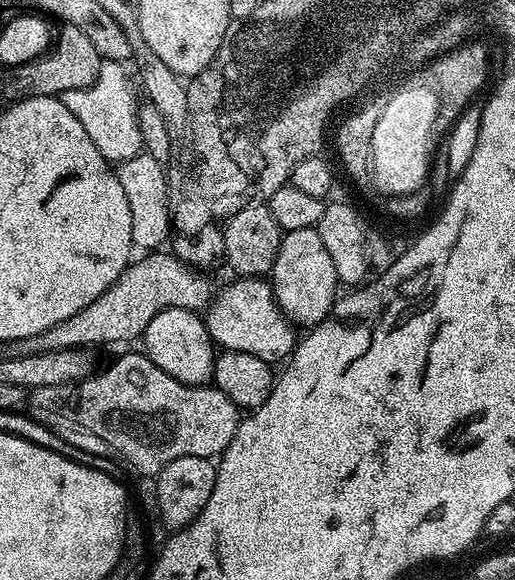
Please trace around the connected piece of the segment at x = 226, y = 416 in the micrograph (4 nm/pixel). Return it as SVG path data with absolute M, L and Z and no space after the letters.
M143 352L124 353L113 365L106 366L101 373L95 373L96 372L93 372L91 375L83 377L81 381L67 381L66 383L55 385L54 387L38 387L37 389L31 390L31 408L41 409L44 413L53 413L54 416L61 417L62 420L69 421L70 424L77 425L80 429L85 429L90 436L97 437L104 445L109 445L109 447L113 449L111 452L115 454L125 466L131 467L131 465L133 465L133 467L137 469L136 473L145 477L156 477L166 466L170 463L174 463L174 459L185 457L186 455L207 457L209 459L219 458L224 448L230 443L230 439L234 439L234 431L238 431L238 427L240 426L242 420L241 410L237 409L234 402L231 401L222 390L208 383L203 385L187 385L186 383L182 383L178 379L174 379L174 375L166 375L166 371L162 371L162 367L155 365L152 360L144 356Z

